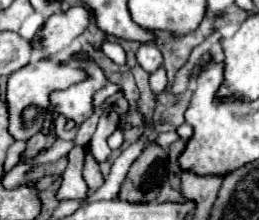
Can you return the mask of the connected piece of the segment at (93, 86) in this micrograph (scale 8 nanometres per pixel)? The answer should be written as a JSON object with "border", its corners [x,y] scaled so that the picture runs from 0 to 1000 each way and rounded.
{"border":[[[317,232],[232,277],[239,295],[301,286],[332,323],[332,359],[293,386],[270,386],[263,405],[208,414],[193,432],[193,477],[185,477],[185,505],[247,532],[255,550],[286,550],[293,568],[317,568],[363,514],[363,423],[371,405],[394,405],[417,377],[417,350],[394,323],[394,305],[371,295],[363,277],[340,277],[340,259],[347,250]]]}

